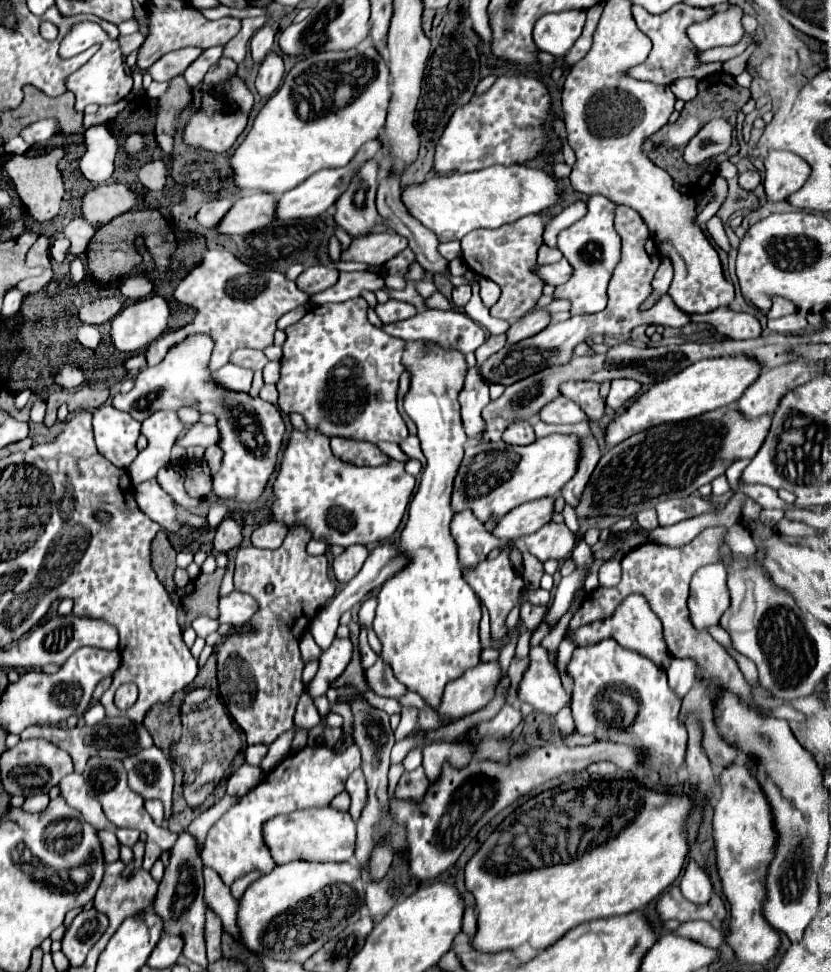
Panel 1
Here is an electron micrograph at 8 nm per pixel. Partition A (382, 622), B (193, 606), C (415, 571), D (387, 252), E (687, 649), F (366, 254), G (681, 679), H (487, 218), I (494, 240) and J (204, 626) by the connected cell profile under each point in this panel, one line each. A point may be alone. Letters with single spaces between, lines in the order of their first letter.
A C
B
D F
E
G
H
I
J

